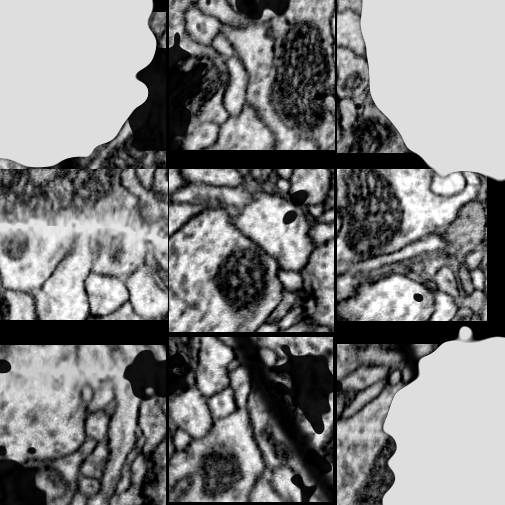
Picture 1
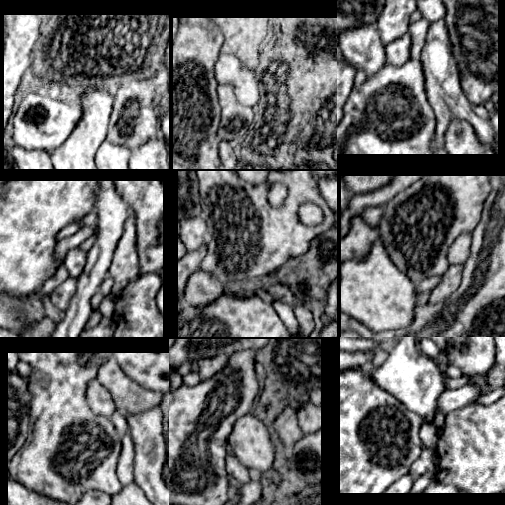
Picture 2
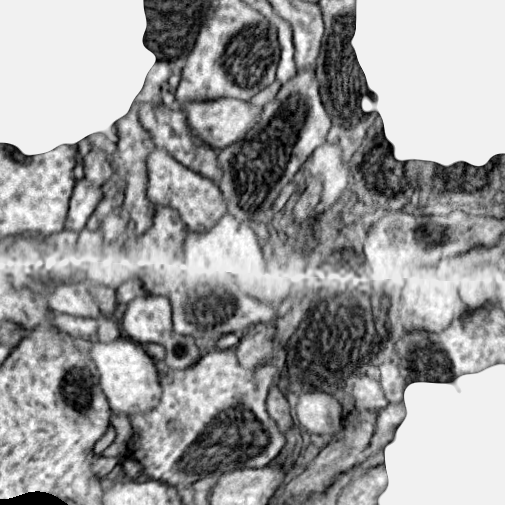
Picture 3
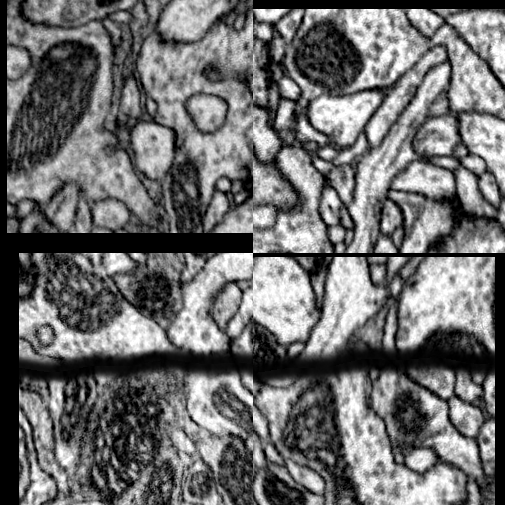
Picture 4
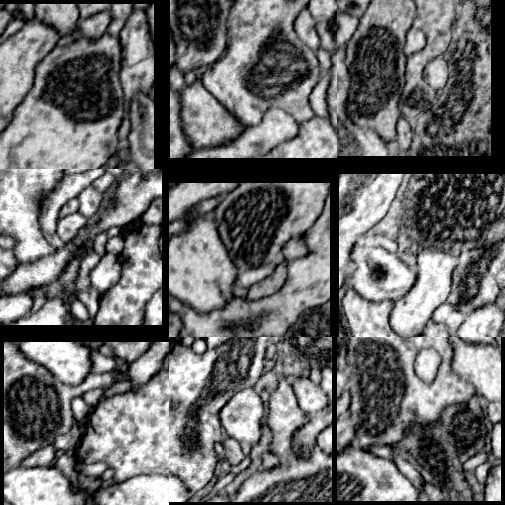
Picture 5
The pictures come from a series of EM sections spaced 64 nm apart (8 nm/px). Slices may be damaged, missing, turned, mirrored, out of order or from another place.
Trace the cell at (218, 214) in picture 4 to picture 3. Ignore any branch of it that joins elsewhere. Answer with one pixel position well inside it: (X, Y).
(255, 350)

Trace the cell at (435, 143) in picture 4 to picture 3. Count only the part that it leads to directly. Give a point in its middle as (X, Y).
(69, 299)

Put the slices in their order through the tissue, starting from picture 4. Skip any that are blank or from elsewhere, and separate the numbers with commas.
4, 5, 2, 1, 3

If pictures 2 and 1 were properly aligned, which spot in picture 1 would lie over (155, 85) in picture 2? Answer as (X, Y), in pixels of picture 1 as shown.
(115, 208)

